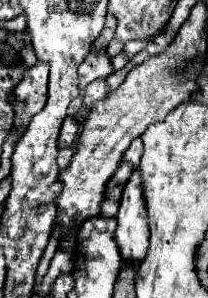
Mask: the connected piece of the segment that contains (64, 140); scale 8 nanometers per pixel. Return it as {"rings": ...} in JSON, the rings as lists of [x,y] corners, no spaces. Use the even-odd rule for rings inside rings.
{"rings":[[[66,117],[60,129],[60,137],[58,137],[58,147],[72,147],[74,141],[78,137],[78,123],[74,117]]]}

